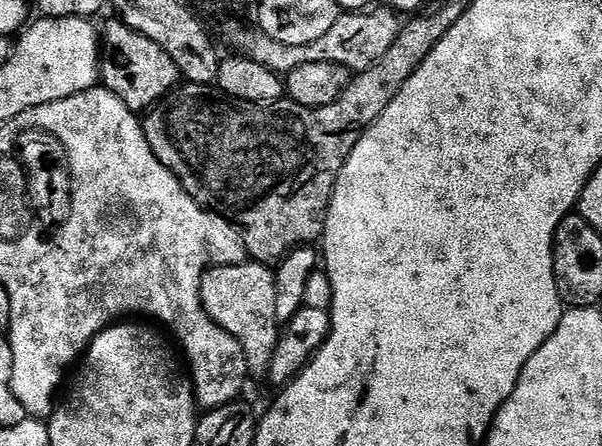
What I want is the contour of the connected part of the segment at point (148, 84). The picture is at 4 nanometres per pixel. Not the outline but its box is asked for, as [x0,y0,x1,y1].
[100,20,180,112]

